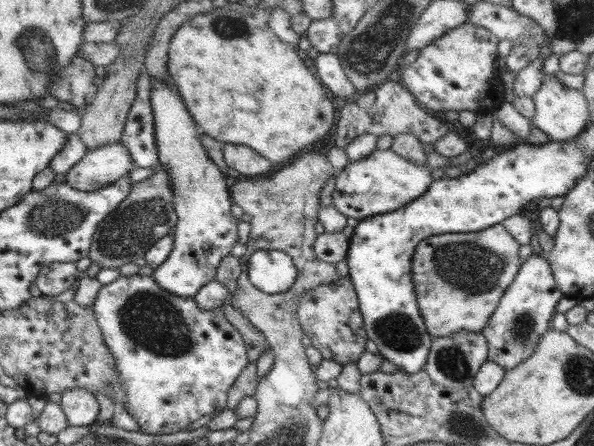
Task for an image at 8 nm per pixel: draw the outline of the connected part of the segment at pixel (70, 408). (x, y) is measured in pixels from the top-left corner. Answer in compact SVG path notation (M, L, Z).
M66 389L61 393L60 407L69 425L91 425L97 422L100 408L94 394L86 389Z

